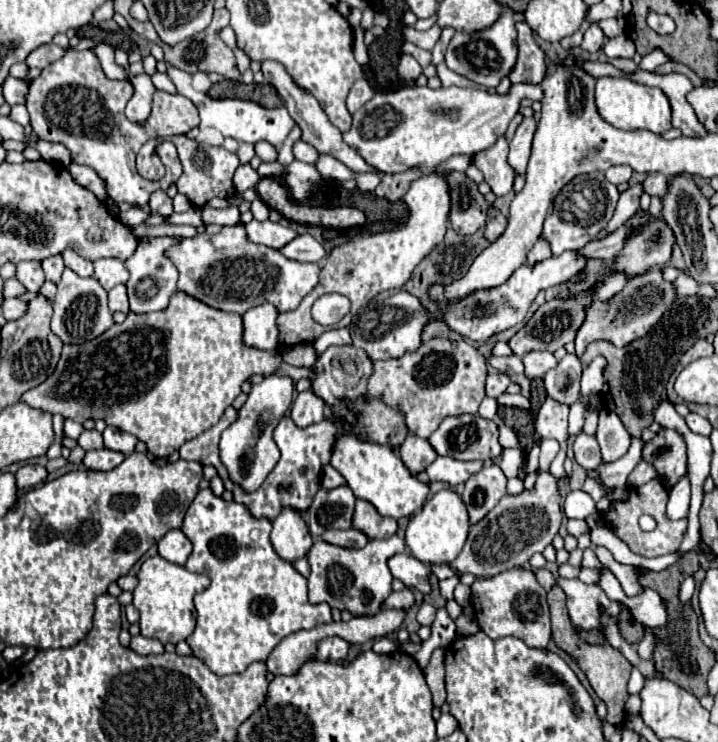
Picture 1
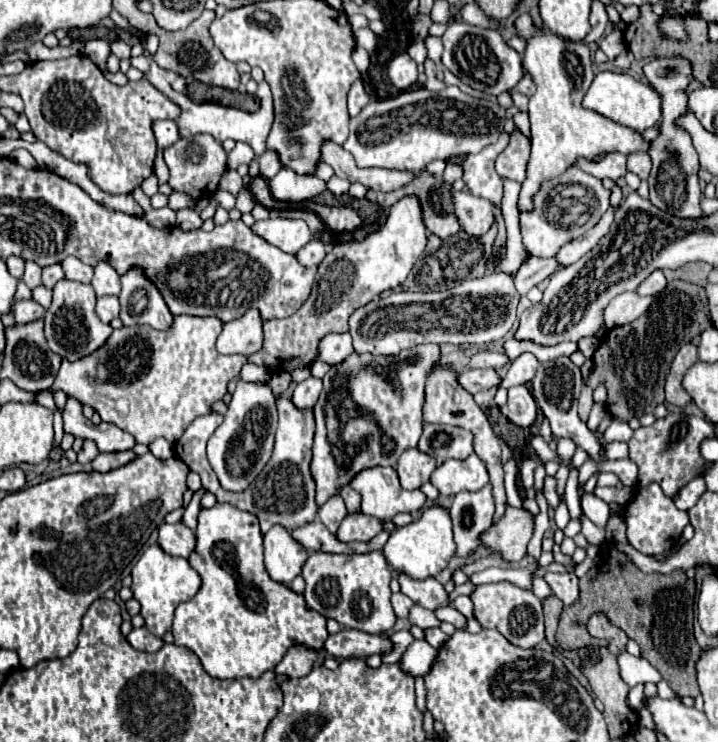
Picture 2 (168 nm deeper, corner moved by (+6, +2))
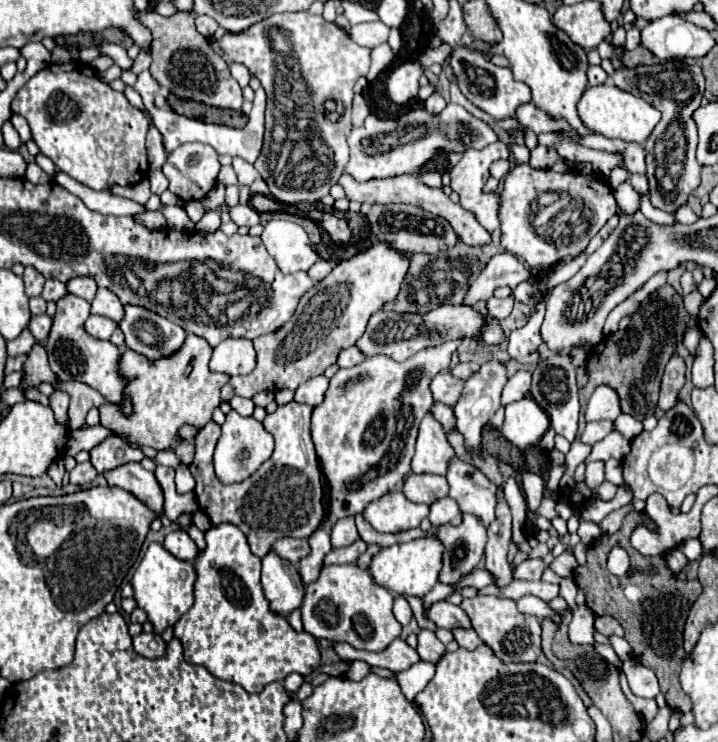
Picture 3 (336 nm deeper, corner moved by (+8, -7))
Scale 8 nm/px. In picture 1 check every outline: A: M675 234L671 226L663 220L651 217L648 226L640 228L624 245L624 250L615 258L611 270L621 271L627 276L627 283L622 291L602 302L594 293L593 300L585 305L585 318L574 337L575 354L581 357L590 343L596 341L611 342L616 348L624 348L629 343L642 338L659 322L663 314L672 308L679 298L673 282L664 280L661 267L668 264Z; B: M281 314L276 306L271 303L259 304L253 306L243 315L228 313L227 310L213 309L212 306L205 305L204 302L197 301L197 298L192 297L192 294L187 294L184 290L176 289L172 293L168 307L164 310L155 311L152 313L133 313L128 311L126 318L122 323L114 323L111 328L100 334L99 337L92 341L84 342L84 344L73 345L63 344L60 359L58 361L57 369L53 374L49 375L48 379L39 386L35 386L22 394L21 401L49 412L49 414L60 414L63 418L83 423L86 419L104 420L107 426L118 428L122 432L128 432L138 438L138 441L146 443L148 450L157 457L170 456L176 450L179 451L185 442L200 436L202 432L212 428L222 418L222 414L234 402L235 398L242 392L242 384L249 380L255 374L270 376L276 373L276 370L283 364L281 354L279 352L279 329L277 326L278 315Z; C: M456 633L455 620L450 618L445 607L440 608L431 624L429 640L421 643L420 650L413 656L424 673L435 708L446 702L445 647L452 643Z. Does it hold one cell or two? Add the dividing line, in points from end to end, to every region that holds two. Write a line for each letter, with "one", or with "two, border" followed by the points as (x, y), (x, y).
A: two, border (660, 269), (650, 268), (644, 273), (638, 273), (628, 278)
B: two, border (243, 315), (243, 341), (247, 345), (254, 345), (257, 348), (278, 350)
C: two, border (444, 647), (439, 646), (430, 655), (425, 668), (422, 670)

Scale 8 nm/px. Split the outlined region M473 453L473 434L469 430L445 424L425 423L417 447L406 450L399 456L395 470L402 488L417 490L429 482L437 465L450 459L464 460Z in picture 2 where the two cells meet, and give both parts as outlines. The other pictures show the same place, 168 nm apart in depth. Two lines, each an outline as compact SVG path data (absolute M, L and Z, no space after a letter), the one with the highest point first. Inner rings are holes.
M425 423L417 448L433 456L437 465L450 459L464 460L474 453L473 434L455 426Z
M417 447L403 452L395 466L402 488L410 491L420 489L429 482L435 468L436 459L420 452Z

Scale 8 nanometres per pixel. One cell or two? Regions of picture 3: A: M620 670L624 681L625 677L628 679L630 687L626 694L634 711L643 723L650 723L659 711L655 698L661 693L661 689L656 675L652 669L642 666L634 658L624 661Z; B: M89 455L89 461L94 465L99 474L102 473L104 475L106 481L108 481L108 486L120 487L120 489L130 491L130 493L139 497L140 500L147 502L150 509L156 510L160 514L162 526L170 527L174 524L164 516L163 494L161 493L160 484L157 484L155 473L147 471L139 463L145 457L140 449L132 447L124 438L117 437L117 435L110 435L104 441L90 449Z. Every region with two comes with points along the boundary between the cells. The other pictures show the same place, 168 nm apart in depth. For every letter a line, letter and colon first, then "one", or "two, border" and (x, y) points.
A: two, border (627, 691), (630, 691), (635, 696), (654, 698)
B: two, border (138, 462), (131, 461), (120, 464), (114, 468), (109, 468), (103, 474)

